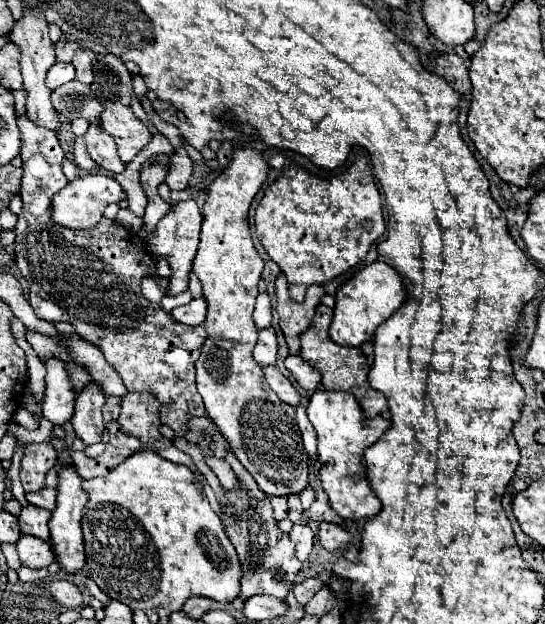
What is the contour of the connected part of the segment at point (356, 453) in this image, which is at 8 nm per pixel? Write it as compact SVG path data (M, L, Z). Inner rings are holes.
M316 390L310 396L306 414L318 434L318 456L322 462L320 480L324 492L328 494L330 506L344 520L360 520L376 516L382 504L374 494L374 490L370 490L368 480L364 478L366 463L362 456L366 448L376 444L380 436L390 428L390 420L382 416L358 418L358 400L350 392L336 392L336 390Z

